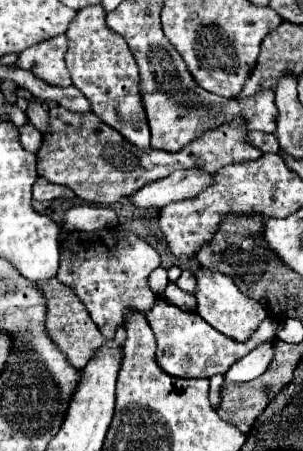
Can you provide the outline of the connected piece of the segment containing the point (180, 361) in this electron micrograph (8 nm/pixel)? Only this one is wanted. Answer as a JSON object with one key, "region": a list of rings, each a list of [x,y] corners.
{"region":[[[156,297],[154,307],[146,313],[148,325],[156,335],[156,363],[158,367],[172,375],[184,379],[210,379],[216,373],[226,373],[238,359],[254,351],[256,347],[272,341],[276,337],[276,321],[266,317],[258,329],[248,337],[248,341],[234,341],[210,327],[194,311],[184,311],[162,297]]]}

